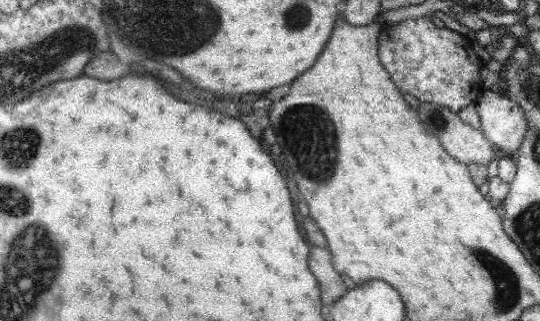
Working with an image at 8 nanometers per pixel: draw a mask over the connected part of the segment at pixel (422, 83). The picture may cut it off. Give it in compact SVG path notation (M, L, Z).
M427 16L409 18L401 23L384 24L382 31L382 66L396 83L402 93L416 98L421 103L436 103L459 112L470 104L476 104L480 97L480 59L472 53L471 39L450 31L448 28L438 29Z

